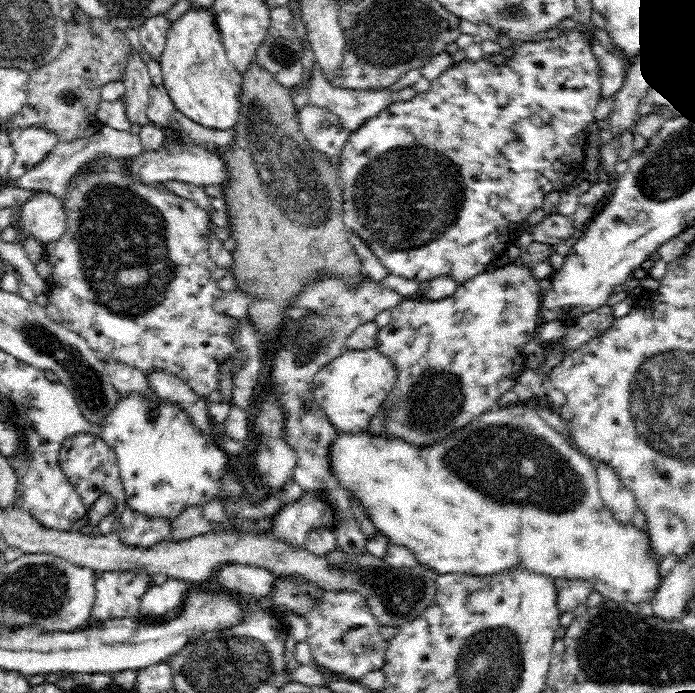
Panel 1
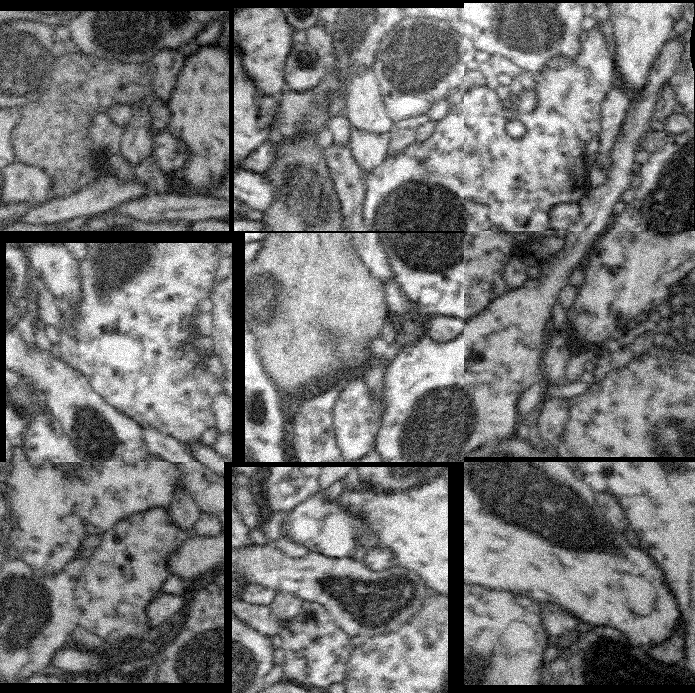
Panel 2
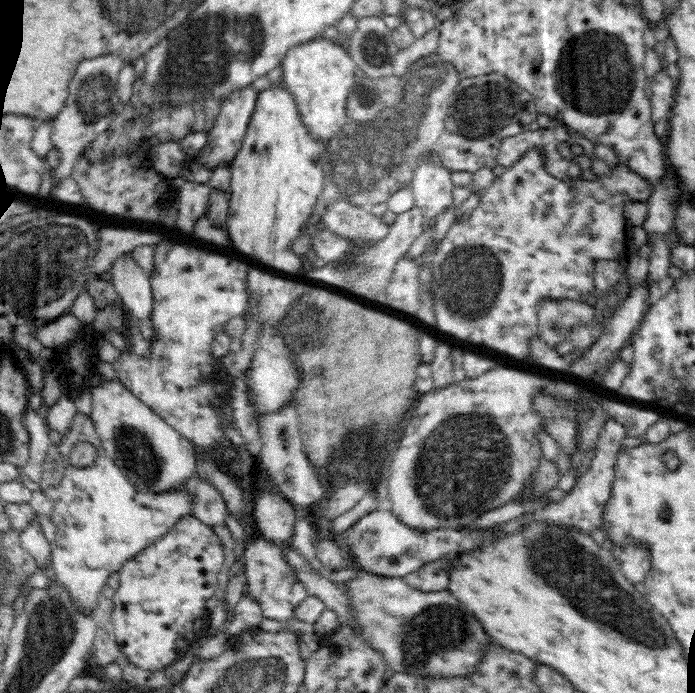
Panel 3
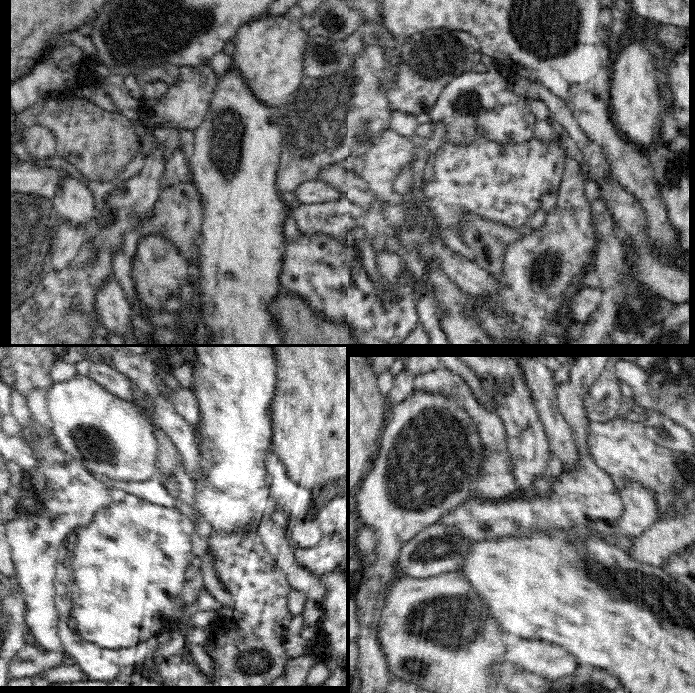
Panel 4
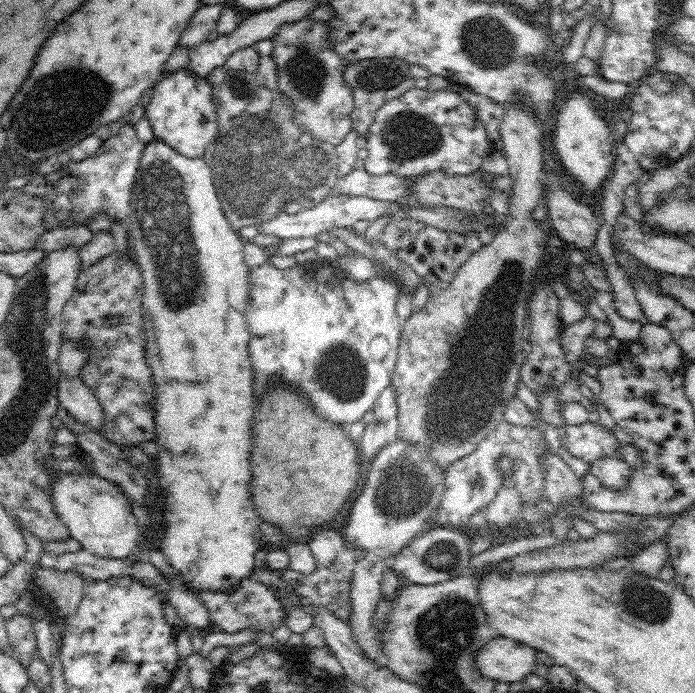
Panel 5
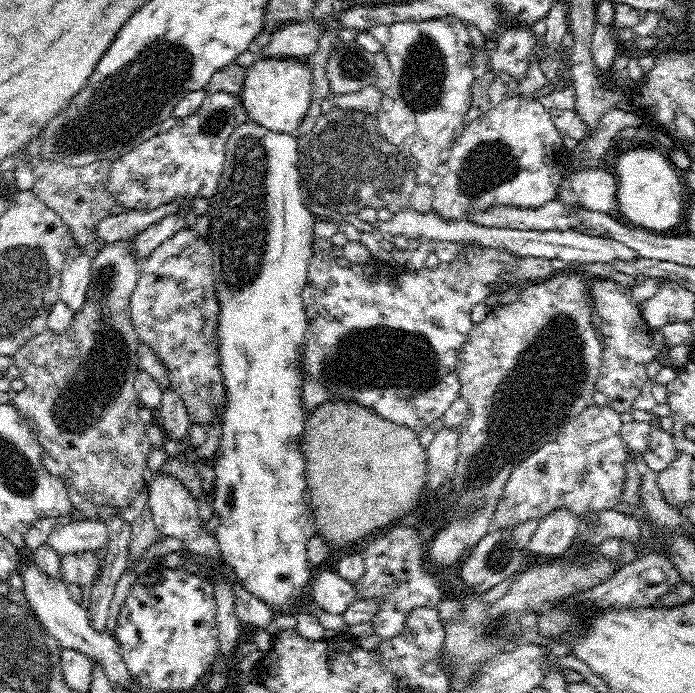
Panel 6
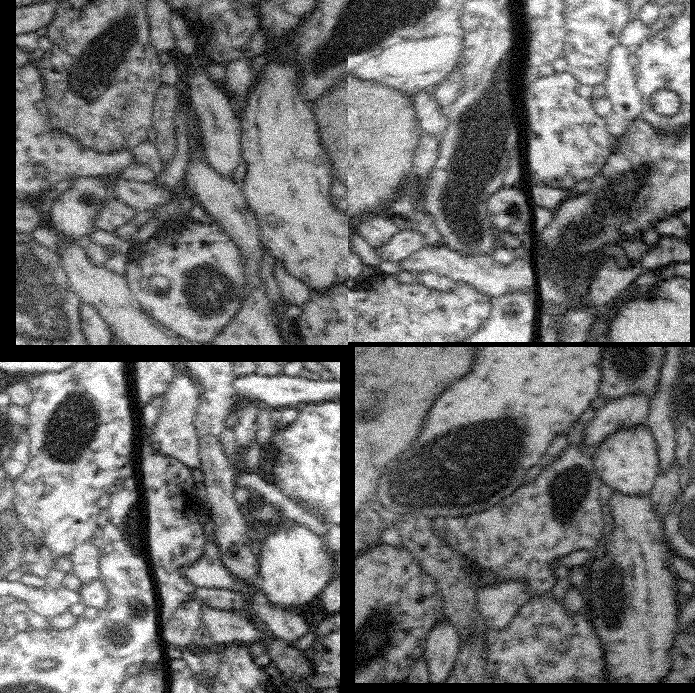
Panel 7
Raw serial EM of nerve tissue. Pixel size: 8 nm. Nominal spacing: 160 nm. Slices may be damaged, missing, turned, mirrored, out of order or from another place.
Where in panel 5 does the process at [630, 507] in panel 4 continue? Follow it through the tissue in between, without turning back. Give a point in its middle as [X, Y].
[611, 473]

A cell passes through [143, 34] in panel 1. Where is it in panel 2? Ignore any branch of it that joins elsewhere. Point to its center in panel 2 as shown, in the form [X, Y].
[166, 67]

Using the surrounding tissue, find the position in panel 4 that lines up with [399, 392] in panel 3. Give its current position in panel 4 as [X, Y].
[363, 382]

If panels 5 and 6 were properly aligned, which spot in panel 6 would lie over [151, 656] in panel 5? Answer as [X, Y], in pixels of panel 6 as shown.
[197, 629]

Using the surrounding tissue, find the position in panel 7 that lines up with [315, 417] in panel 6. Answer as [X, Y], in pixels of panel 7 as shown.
[330, 65]

